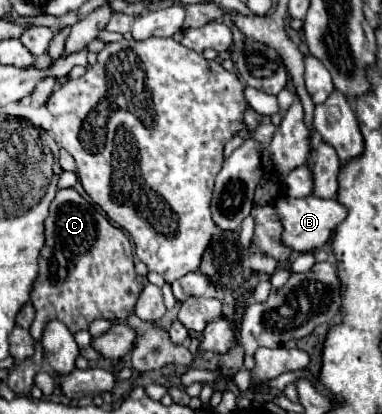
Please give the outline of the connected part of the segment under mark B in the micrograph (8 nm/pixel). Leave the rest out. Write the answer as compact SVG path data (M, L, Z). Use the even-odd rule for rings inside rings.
M279 196L275 200L275 210L279 214L279 222L283 224L281 242L297 252L313 252L321 248L333 234L335 226L345 220L347 210L337 200L323 200L315 196L307 198L291 198L291 196Z

